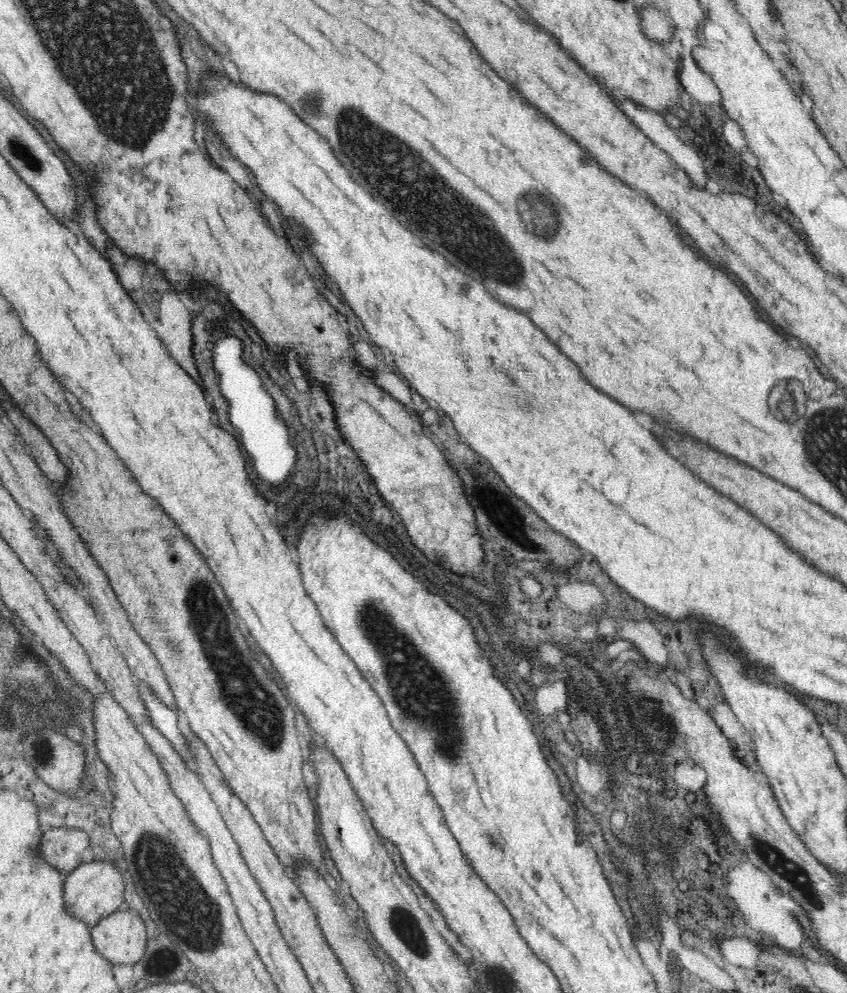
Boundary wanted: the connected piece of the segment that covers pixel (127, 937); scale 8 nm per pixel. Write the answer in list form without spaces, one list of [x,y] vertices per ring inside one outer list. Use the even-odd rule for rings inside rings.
[[[124,907],[90,928],[94,948],[112,965],[137,963],[148,942],[144,918]]]

